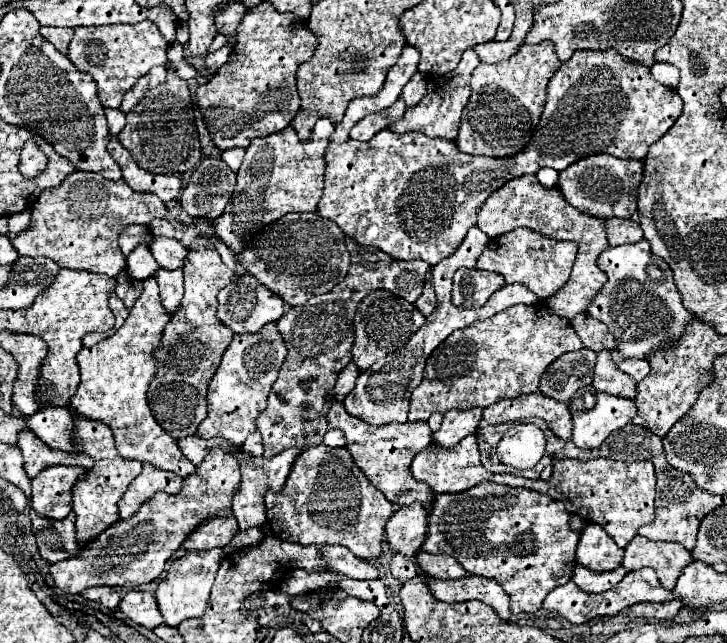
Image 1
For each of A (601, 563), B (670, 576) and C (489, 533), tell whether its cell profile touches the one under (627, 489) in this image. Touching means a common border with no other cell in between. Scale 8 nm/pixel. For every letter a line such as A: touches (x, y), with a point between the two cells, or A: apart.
A: touches (607, 533)
B: touches (629, 541)
C: touches (541, 492)

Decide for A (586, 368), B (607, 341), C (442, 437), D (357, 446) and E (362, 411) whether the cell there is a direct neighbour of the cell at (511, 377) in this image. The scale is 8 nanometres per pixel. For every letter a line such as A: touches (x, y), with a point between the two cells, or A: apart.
A: touches (554, 362)
B: touches (576, 333)
C: touches (462, 410)
D: touches (417, 421)
E: touches (448, 336)

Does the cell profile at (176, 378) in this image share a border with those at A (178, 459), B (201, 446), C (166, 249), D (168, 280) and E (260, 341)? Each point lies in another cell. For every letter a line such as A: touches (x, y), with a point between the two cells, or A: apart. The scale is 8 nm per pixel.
A: touches (152, 379)
B: touches (186, 436)
C: touches (184, 258)
D: touches (183, 291)
E: touches (210, 382)

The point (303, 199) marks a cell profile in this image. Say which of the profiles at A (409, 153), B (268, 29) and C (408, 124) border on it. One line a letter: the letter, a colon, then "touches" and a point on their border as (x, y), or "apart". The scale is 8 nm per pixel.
A: touches (323, 175)
B: touches (267, 135)
C: apart

